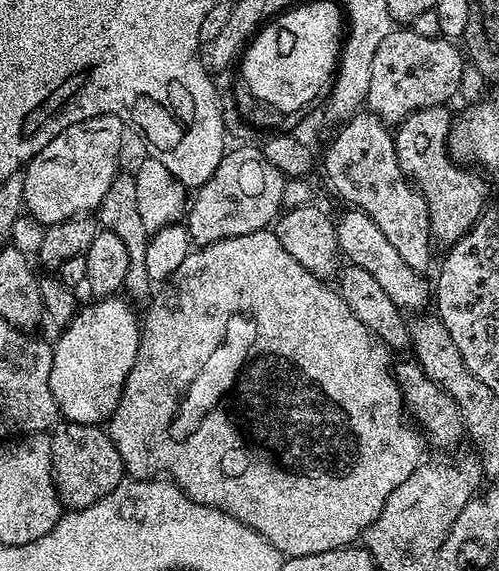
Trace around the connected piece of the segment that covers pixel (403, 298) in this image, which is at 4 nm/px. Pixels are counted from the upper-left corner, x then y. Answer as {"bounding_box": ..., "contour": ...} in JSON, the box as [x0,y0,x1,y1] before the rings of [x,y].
{"bounding_box":[334,209,433,313],"contour":[[[347,209],[340,219],[334,220],[334,224],[342,258],[348,264],[365,269],[365,273],[370,273],[381,284],[381,289],[385,289],[386,295],[393,301],[393,305],[399,307],[400,311],[419,313],[426,308],[423,307],[426,303],[428,306],[432,302],[433,291],[428,280],[426,283],[423,280],[424,276],[406,264],[397,253],[397,249],[389,245],[385,233],[381,233],[381,229],[373,225],[373,217],[369,217],[358,209]]]}

